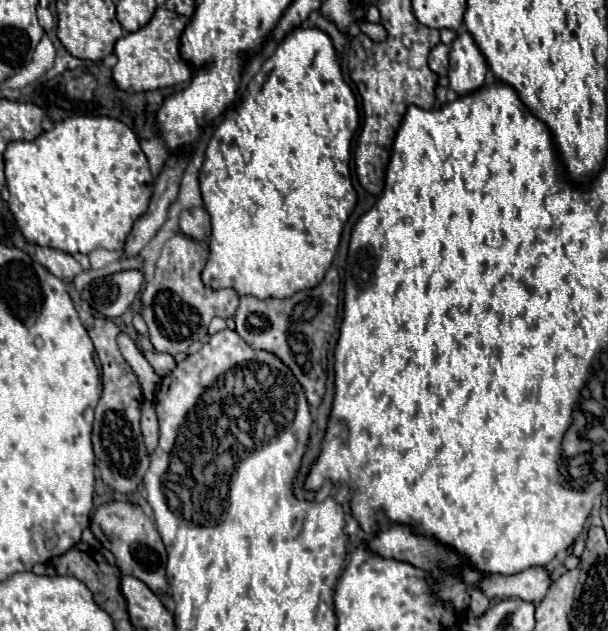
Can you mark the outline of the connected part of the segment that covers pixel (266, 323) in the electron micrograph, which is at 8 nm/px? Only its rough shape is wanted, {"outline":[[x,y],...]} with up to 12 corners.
{"outline":[[336,267],[286,299],[242,295],[236,331],[276,353],[308,403],[324,397]]}

